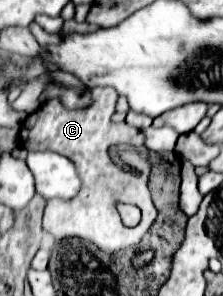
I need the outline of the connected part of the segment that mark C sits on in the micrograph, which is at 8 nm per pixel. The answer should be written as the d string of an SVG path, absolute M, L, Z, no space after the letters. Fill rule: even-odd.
M93 88L93 106L87 110L67 110L59 100L45 102L33 116L29 116L21 128L21 144L27 150L51 150L67 156L81 178L79 196L71 200L47 200L43 228L57 240L67 236L77 236L93 242L99 250L113 254L117 250L137 246L143 234L153 224L157 210L151 202L151 192L147 188L147 178L137 172L127 172L111 162L107 150L115 144L143 146L143 132L131 128L129 124L113 124L111 116L115 112L119 94L113 88ZM115 202L137 204L141 208L141 222L135 228L123 226Z

